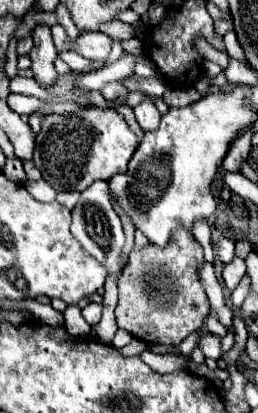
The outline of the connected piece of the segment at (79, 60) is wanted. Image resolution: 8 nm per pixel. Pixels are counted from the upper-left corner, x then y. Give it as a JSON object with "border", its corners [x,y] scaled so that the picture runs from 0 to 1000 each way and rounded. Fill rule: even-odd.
{"border":[[[267,121],[267,126],[236,126],[229,140],[244,140],[244,150],[267,155],[267,165],[275,165],[283,174],[360,174],[360,169],[353,169],[353,150],[329,145],[322,136],[306,136],[298,126],[275,126],[275,121]]]}

